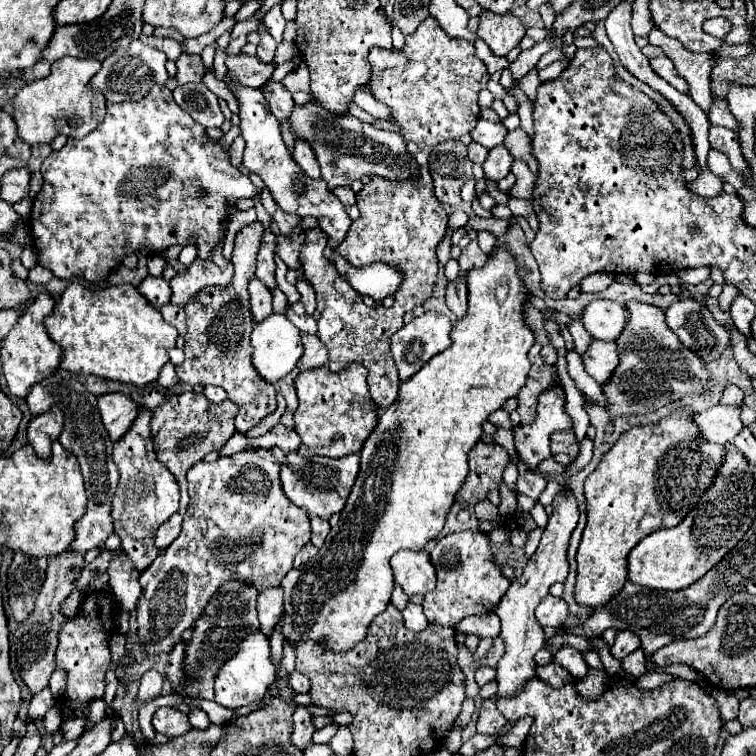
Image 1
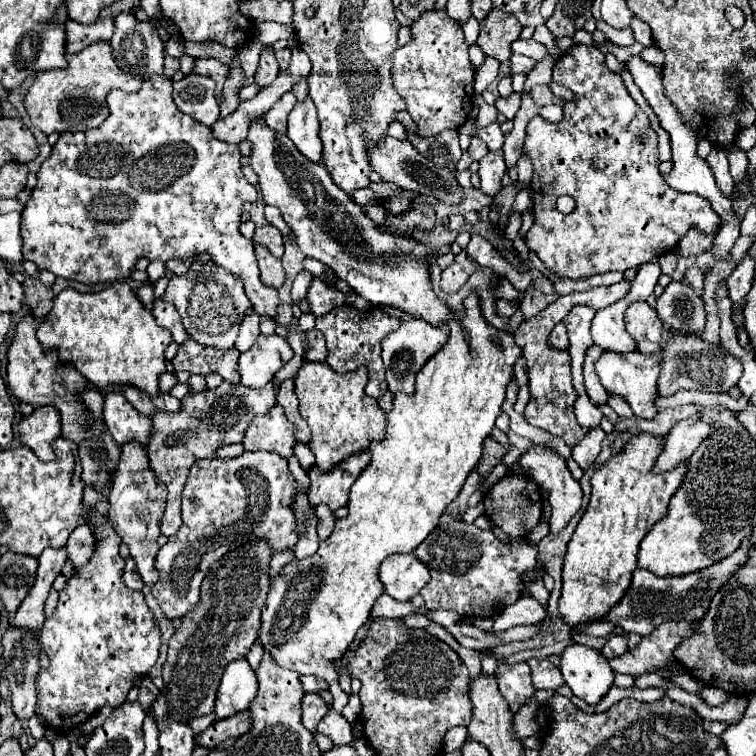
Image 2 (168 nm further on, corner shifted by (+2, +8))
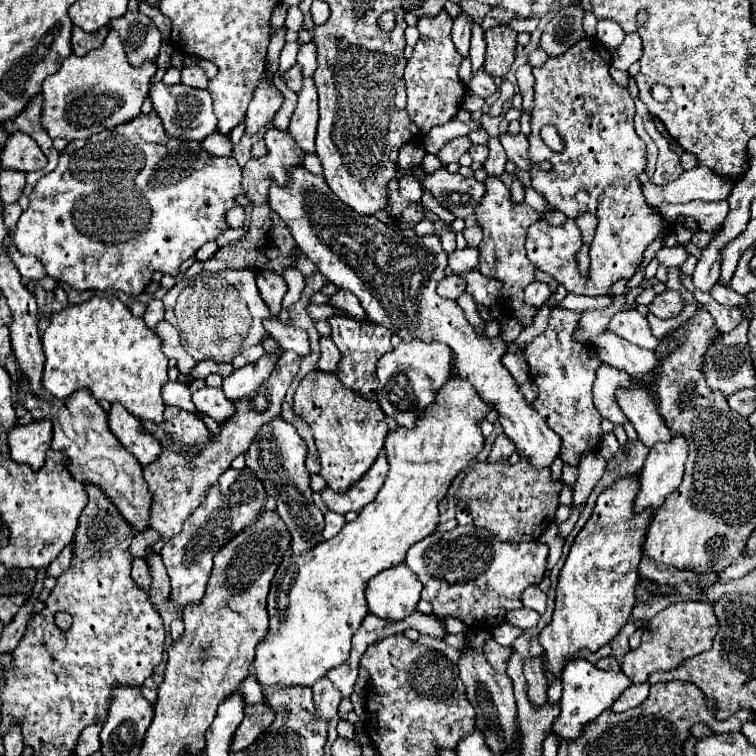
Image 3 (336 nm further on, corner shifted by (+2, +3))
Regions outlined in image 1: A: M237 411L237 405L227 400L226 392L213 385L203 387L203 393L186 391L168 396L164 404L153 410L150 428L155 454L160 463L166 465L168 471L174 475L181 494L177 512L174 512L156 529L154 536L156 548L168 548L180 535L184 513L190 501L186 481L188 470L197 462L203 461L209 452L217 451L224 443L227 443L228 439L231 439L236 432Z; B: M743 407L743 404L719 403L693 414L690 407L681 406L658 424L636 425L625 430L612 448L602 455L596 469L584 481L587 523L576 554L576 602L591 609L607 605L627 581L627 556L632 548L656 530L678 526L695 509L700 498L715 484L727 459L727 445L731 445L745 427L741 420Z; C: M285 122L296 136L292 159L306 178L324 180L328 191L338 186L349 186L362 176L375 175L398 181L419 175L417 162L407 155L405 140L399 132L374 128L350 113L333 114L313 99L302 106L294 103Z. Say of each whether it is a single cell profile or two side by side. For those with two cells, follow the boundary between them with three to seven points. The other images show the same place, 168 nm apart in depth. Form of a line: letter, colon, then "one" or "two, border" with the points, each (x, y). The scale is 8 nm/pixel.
A: two, border (203, 392), (213, 403), (219, 403), (226, 399)
B: two, border (694, 414), (692, 417), (699, 428), (699, 433), (707, 440), (722, 443), (726, 446)
C: two, border (296, 139), (302, 139), (313, 152), (320, 169), (321, 178)

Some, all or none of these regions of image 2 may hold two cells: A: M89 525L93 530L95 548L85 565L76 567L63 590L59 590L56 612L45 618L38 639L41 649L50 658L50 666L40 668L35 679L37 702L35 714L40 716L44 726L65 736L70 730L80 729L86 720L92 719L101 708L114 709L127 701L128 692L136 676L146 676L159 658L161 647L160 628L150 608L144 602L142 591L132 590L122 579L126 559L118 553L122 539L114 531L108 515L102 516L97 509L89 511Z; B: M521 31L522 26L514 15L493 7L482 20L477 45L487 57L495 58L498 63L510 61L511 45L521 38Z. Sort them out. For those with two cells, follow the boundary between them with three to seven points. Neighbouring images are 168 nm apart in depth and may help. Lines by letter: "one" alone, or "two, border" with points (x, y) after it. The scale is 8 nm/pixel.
A: one
B: one

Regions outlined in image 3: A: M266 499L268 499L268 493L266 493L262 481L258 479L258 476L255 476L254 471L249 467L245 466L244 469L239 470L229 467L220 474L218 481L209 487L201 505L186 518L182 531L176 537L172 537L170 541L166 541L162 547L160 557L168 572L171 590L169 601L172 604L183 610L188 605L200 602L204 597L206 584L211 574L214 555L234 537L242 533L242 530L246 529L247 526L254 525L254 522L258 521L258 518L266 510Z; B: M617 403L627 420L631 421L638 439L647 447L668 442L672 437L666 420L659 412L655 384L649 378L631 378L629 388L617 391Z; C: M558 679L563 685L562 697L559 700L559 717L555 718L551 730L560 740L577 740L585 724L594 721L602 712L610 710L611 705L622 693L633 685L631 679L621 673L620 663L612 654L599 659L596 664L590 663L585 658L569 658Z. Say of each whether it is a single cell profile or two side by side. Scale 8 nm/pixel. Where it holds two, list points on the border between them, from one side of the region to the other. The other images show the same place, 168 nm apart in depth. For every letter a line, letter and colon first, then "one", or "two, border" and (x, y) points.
A: one
B: one
C: two, border (594, 666), (605, 670), (620, 671)

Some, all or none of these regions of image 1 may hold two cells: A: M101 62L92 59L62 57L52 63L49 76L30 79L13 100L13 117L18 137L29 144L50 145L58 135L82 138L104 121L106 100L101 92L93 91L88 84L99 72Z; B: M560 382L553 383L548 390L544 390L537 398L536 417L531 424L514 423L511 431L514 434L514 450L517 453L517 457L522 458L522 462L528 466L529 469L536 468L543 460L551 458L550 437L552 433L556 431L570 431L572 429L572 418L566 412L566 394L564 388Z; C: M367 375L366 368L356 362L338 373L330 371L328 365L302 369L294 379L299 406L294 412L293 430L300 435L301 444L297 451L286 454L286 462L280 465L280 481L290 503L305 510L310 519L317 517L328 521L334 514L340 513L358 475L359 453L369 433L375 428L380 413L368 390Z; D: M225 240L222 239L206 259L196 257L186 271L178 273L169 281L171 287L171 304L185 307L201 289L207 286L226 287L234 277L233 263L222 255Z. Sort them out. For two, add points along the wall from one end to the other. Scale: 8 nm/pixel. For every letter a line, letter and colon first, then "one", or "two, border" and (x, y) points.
A: one
B: one
C: two, border (296, 451), (304, 456), (319, 454), (327, 457), (342, 457), (350, 453), (358, 453)
D: one

